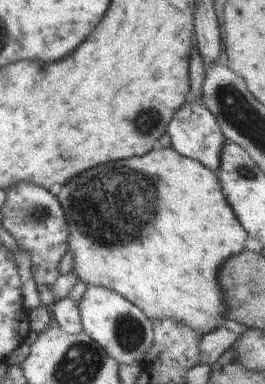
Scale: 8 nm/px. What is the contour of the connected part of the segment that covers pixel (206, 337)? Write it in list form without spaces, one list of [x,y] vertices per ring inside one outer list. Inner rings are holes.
[[[225,326],[215,328],[213,332],[204,334],[199,344],[200,364],[213,366],[220,357],[233,347],[240,335]]]

